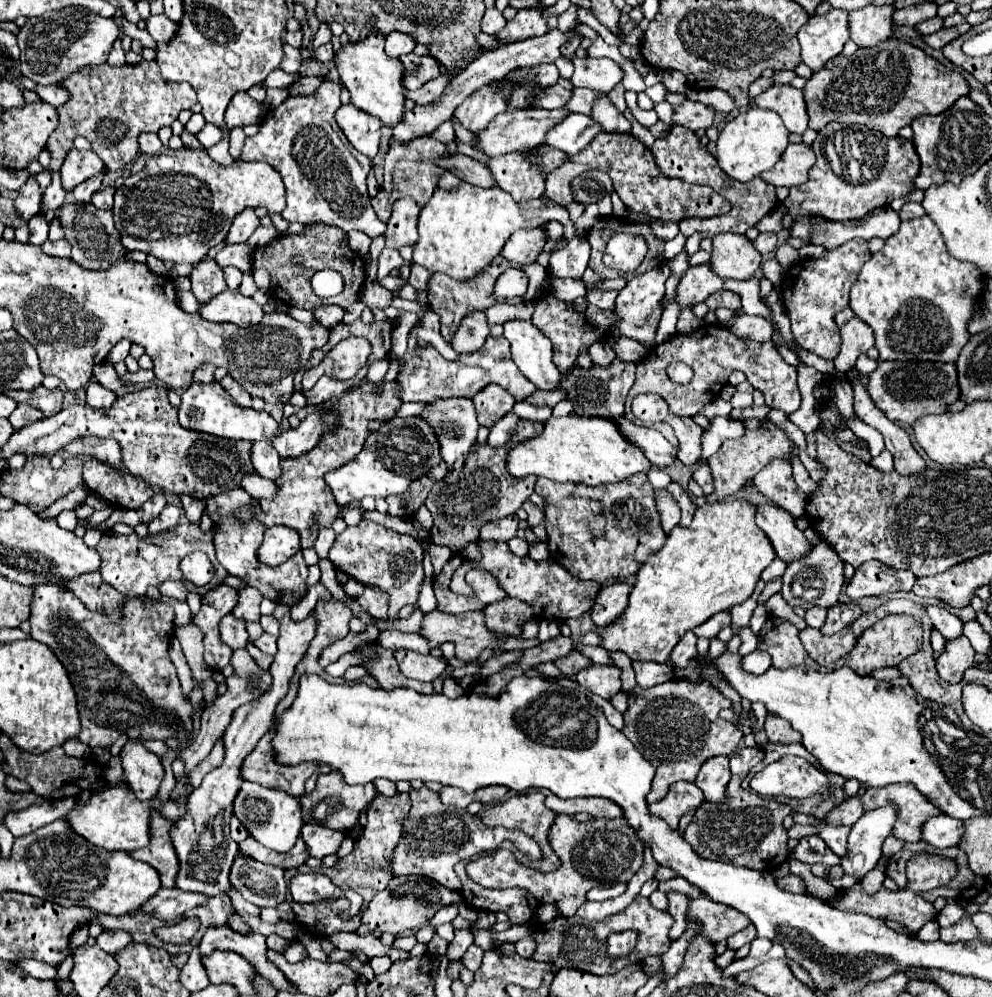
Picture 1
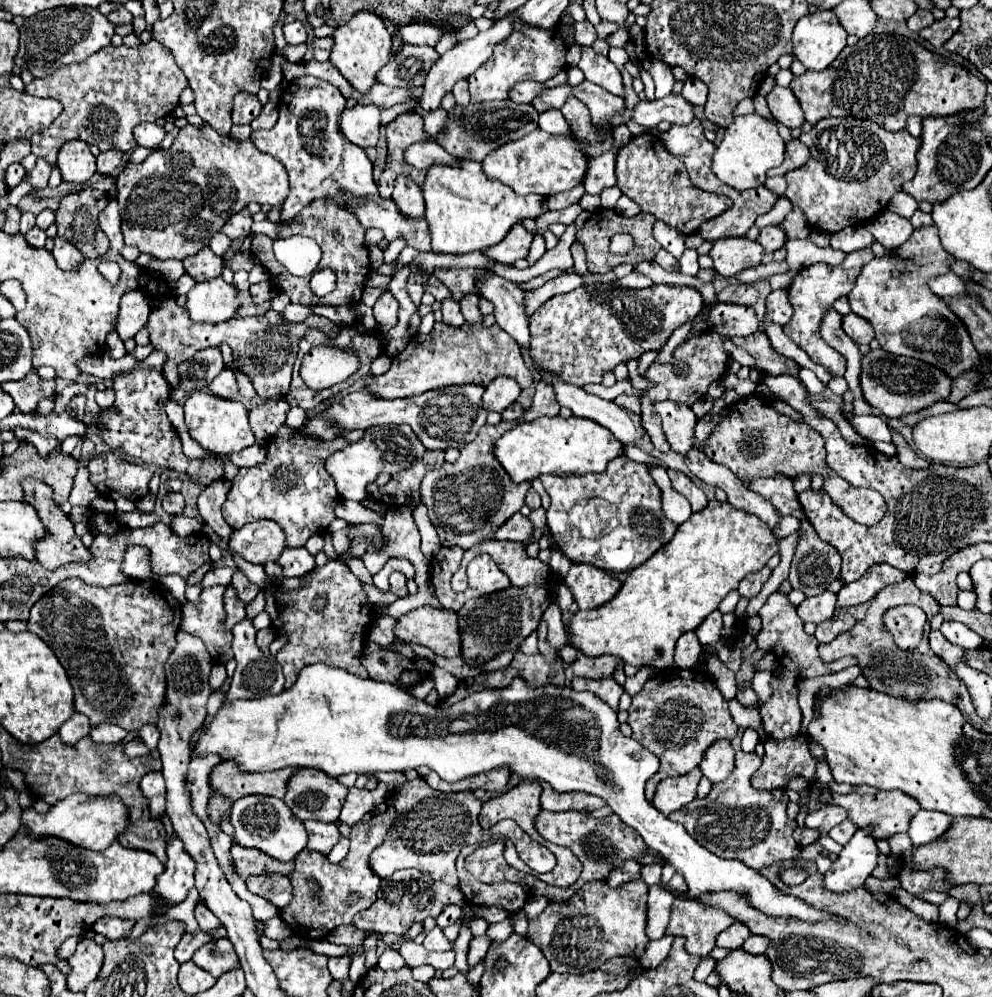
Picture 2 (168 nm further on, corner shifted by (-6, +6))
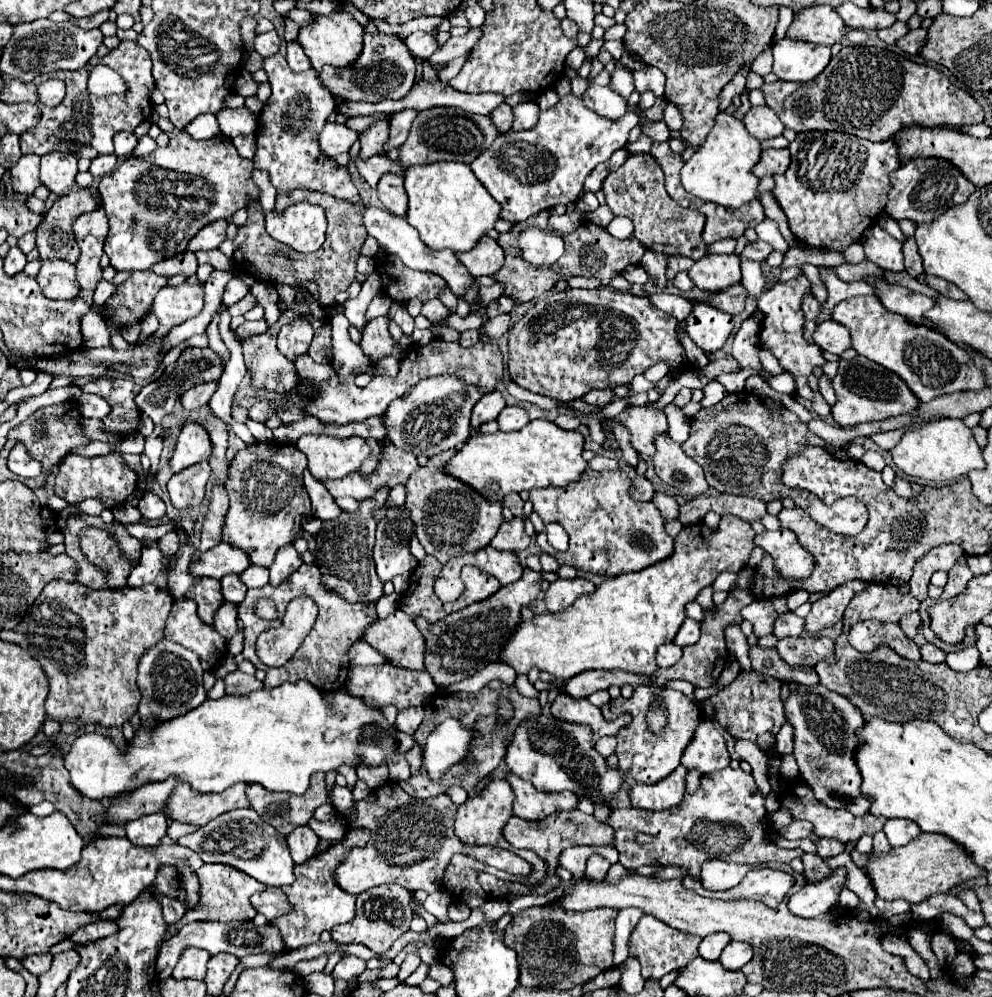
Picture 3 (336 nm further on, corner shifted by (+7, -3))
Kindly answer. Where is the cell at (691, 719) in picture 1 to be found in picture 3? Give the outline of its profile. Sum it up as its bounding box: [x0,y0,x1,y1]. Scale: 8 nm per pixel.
[610,686,700,808]

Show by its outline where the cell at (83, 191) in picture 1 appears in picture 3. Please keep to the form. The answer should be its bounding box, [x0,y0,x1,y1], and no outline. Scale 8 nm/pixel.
[90,154,116,176]

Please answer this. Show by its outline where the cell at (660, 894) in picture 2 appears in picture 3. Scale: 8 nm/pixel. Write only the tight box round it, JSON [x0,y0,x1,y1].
[614,908,642,966]

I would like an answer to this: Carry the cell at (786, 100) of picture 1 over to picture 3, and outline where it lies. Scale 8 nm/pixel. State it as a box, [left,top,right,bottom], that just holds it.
[742,106,784,142]

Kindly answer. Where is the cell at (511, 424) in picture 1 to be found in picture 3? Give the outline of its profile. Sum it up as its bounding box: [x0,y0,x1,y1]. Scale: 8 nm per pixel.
[498,406,528,432]

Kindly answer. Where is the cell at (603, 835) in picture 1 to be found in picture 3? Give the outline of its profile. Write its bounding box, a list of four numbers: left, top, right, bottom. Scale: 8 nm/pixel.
[502,810,614,866]

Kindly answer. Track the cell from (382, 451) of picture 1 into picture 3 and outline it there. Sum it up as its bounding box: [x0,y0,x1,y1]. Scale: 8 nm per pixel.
[296,434,370,480]

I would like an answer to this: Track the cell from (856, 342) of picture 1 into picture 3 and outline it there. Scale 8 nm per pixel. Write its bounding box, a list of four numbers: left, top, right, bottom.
[814,320,850,354]

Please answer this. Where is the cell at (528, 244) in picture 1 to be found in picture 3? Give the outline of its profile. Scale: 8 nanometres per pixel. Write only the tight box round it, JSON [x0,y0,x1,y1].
[456,236,504,278]

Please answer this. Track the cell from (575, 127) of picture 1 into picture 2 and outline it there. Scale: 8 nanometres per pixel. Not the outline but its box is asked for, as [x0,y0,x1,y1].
[539,109,573,135]

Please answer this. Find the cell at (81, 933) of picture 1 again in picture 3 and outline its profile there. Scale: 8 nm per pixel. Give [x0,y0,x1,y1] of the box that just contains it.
[22,954,52,976]

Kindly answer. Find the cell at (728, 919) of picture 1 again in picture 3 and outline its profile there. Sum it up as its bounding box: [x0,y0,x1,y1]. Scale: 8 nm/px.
[628,916,702,980]

